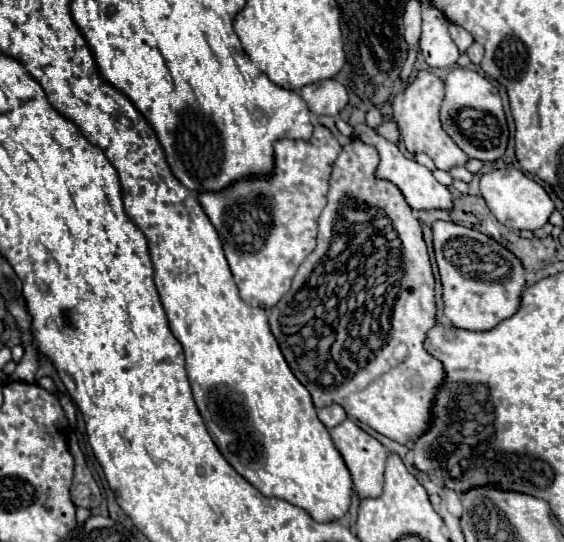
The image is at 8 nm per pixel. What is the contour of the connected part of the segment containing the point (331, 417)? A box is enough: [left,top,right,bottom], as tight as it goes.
[318,405,346,429]

